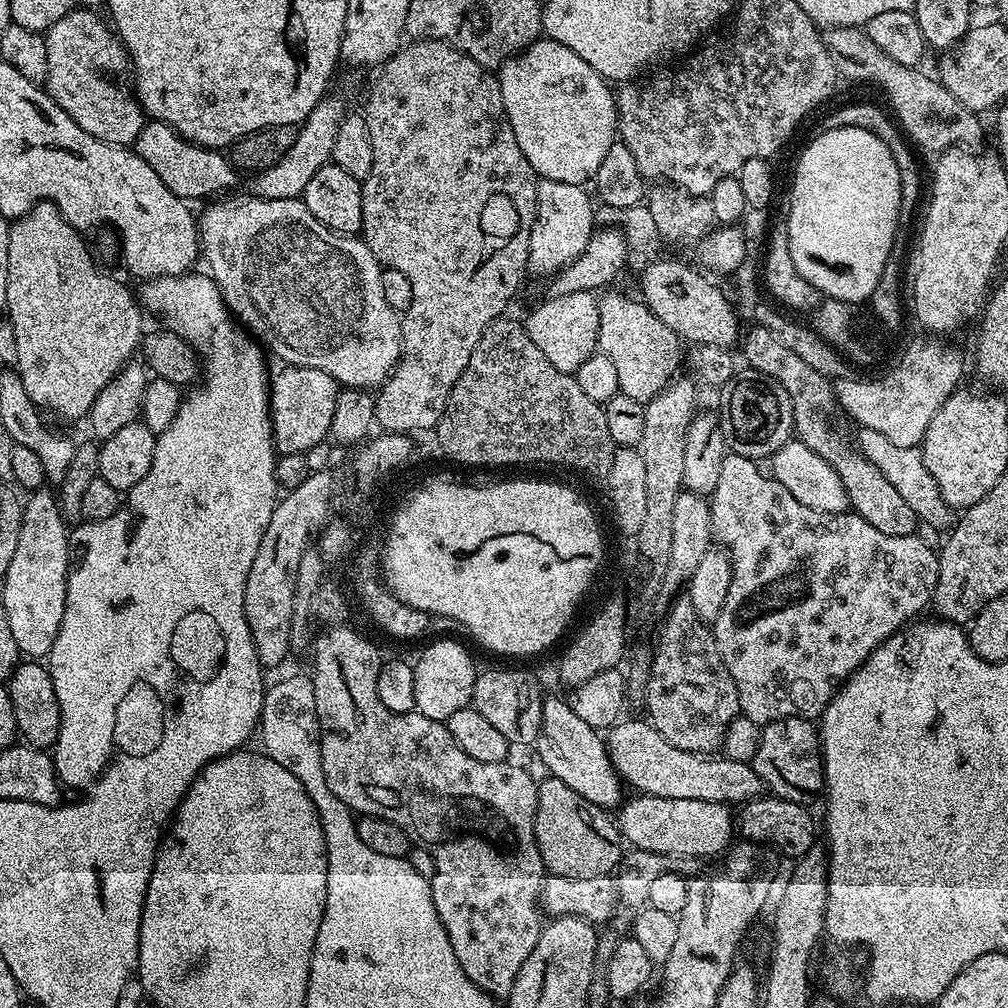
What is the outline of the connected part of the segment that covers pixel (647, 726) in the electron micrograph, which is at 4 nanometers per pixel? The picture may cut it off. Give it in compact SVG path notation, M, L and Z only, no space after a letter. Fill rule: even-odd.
M624 718L613 724L606 732L606 747L621 781L646 796L698 798L698 802L743 806L765 791L751 763L734 762L716 754L678 750L678 746L670 746L670 742L666 742L666 738L644 718Z

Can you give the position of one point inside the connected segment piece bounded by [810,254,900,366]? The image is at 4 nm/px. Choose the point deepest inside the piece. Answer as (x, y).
(861, 333)

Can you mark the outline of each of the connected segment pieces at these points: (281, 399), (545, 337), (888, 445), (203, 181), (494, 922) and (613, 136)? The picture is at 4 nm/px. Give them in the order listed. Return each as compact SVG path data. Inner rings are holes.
M290 364L270 380L270 411L272 413L272 440L280 456L306 454L314 446L329 439L334 422L334 406L342 391L335 378L326 370Z
M596 292L549 295L532 313L523 326L530 334L530 342L546 354L546 358L557 370L576 373L578 366L586 362L598 350L598 310L600 301Z
M860 428L855 433L854 440L863 456L870 462L874 462L878 470L882 470L886 482L890 482L890 486L894 486L894 490L902 494L906 506L914 510L917 521L925 520L941 530L953 527L954 509L948 505L946 498L942 498L942 490L938 490L938 482L930 478L930 470L926 470L924 454L919 447L907 448L901 444L895 444L890 442L890 438L886 438L886 434L878 434L878 430L869 428Z
M149 119L145 123L144 129L138 134L134 150L142 158L142 162L151 166L154 174L158 174L158 178L166 182L166 187L183 200L195 202L214 192L224 192L236 184L237 169L223 151L191 144L169 124L163 124L160 120Z
M346 626L329 627L329 632L324 632L321 636L319 633L315 637L316 669L310 672L310 679L314 686L314 706L320 723L320 753L322 754L322 770L326 774L326 786L330 786L330 790L334 790L334 794L338 794L338 798L342 798L342 802L346 802L346 806L352 809L353 813L360 816L377 816L379 820L394 822L394 826L398 826L409 838L414 837L417 845L431 852L433 858L436 859L436 874L432 889L434 910L442 926L446 926L450 946L454 946L454 958L458 958L458 966L462 966L466 978L470 978L474 986L478 986L484 992L489 992L493 998L504 998L514 986L518 970L522 969L522 964L526 958L530 957L530 952L538 942L542 929L540 903L546 869L542 862L542 854L538 854L534 834L537 781L535 779L532 781L531 774L526 769L512 764L513 762L499 764L498 762L478 762L478 758L470 758L470 754L466 754L466 750L462 750L458 742L454 742L447 723L426 718L421 712L415 710L410 712L386 710L386 706L382 706L378 698L378 674L382 663L379 650L362 633L344 627Z
M547 38L533 40L526 50L504 61L498 68L498 79L502 106L514 130L514 138L537 177L587 185L595 177L602 158L606 158L606 150L610 150L618 136L616 97L613 89L608 89L611 88L609 81L600 76L590 62L582 62L582 58L578 58L570 46L562 46L562 42Z

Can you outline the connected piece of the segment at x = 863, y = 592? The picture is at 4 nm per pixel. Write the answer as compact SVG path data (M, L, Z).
M725 455L722 470L718 477L718 486L714 486L710 497L712 506L712 535L717 545L723 546L732 557L732 581L726 594L726 602L722 602L722 610L711 625L712 636L716 639L716 648L720 652L722 662L726 662L726 670L734 678L734 686L738 686L740 695L740 712L761 726L781 720L787 716L805 718L819 717L832 697L840 690L841 684L863 664L878 645L890 636L895 636L925 607L929 607L932 591L938 582L940 573L940 557L937 550L931 549L917 535L894 538L890 534L882 534L882 530L874 530L870 522L866 522L855 512L819 512L810 510L810 506L802 506L782 482L773 480L758 466L757 461L748 460L745 456Z

